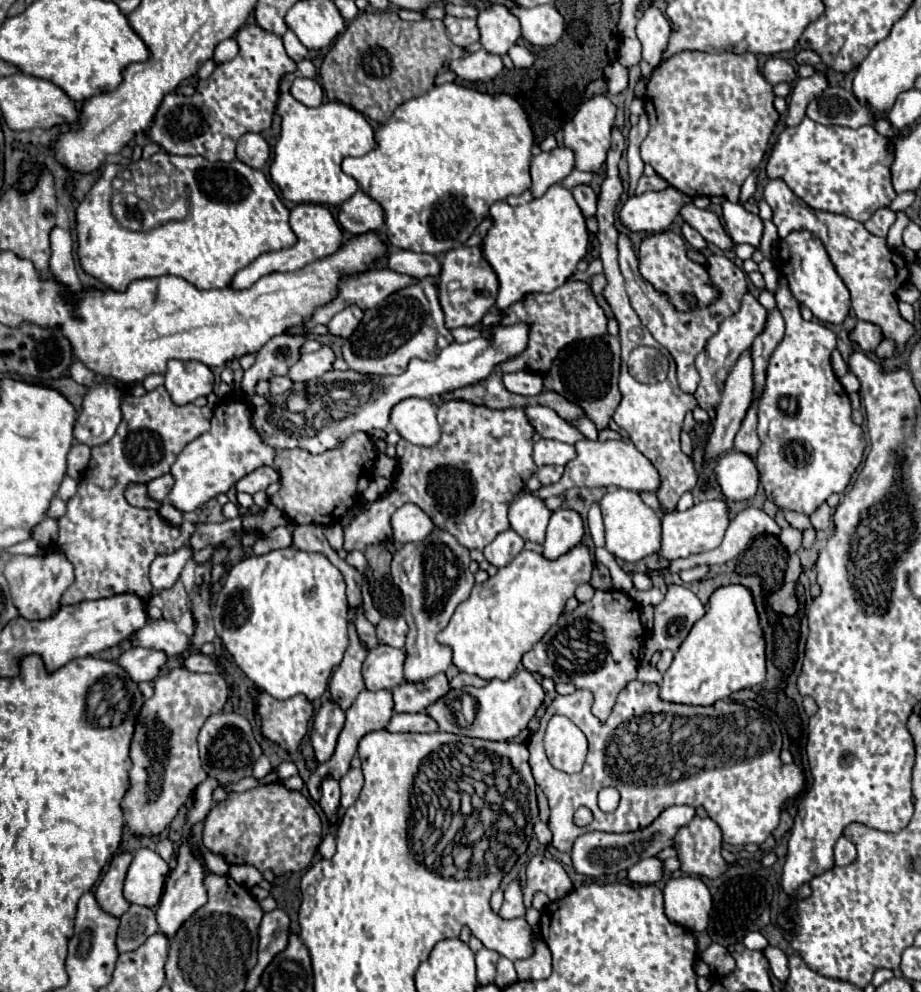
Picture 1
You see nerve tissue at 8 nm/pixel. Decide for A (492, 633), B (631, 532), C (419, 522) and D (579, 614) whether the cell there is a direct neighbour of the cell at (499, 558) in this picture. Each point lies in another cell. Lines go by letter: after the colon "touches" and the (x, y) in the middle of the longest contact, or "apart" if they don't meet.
A: touches (513, 559)
B: apart
C: apart
D: apart

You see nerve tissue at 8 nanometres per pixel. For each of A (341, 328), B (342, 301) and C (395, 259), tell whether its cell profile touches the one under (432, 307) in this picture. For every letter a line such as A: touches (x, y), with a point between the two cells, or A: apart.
A: touches (356, 328)
B: touches (391, 294)
C: touches (428, 275)

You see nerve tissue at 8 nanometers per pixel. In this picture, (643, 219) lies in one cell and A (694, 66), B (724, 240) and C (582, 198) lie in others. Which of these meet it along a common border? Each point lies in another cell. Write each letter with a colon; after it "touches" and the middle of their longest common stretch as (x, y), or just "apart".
A: touches (681, 191)
B: touches (681, 207)
C: apart

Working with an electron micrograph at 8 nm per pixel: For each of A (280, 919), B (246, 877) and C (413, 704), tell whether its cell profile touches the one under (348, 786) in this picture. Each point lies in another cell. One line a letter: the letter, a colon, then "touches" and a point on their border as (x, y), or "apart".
A: apart
B: apart
C: apart

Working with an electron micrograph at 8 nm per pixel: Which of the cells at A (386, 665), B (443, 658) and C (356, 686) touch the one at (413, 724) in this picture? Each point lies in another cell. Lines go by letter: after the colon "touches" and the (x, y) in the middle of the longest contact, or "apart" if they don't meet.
A: apart
B: apart
C: apart

